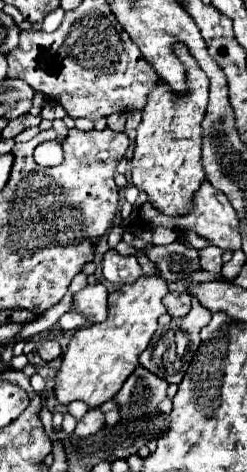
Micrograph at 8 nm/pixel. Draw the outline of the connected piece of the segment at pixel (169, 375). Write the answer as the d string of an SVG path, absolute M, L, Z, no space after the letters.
M192 299L192 309L190 309L190 313L186 317L172 319L168 325L160 325L156 329L156 333L152 335L146 351L142 351L142 355L140 355L140 365L144 369L152 371L154 375L162 377L164 381L178 385L182 381L182 377L184 377L184 373L186 373L198 345L200 345L200 335L198 333L200 333L200 329L204 325L208 325L210 319L212 319L212 313L206 307L202 307L198 303L198 299Z

